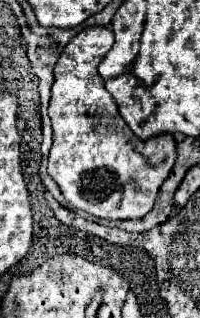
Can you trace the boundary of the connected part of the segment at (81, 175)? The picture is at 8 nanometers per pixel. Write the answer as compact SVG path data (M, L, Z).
M87 27L63 49L55 65L49 117L53 147L47 173L59 185L71 207L101 219L141 219L155 203L161 183L175 163L173 135L157 135L141 141L125 125L111 93L105 89L97 65L113 47L109 27Z

